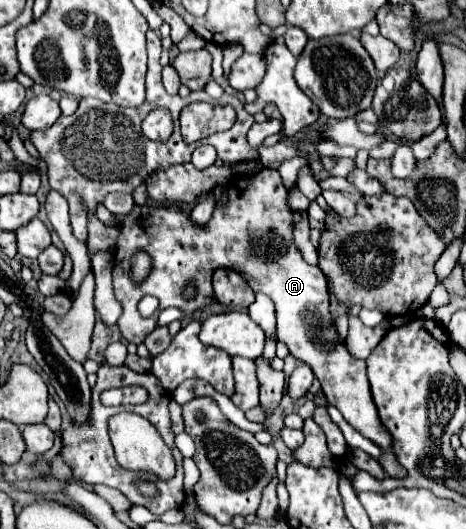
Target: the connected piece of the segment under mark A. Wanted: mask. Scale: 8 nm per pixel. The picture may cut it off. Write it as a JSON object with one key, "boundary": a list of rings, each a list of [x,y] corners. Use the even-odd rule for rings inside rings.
{"boundary":[[[262,168],[254,176],[232,178],[228,182],[226,190],[228,190],[228,198],[230,198],[228,206],[226,208],[218,206],[206,226],[192,226],[192,220],[186,214],[182,214],[178,208],[150,208],[148,218],[140,216],[140,222],[138,222],[140,228],[128,228],[128,216],[118,218],[120,236],[118,236],[118,244],[116,244],[116,252],[114,252],[114,268],[112,268],[112,278],[114,280],[112,282],[114,282],[114,296],[122,304],[122,316],[118,318],[118,328],[120,328],[122,336],[132,344],[142,344],[144,338],[156,328],[158,314],[152,314],[150,318],[142,318],[138,314],[136,304],[140,302],[142,296],[146,296],[146,294],[156,296],[160,300],[158,312],[164,310],[164,308],[176,306],[184,312],[184,316],[190,316],[194,310],[210,304],[210,300],[212,300],[212,272],[218,266],[228,266],[236,272],[240,272],[244,276],[244,280],[250,282],[252,290],[262,290],[264,294],[268,294],[272,298],[272,302],[276,306],[278,340],[282,340],[288,346],[288,350],[294,358],[312,366],[312,372],[320,380],[328,404],[336,406],[342,412],[344,420],[354,430],[358,430],[362,436],[372,440],[378,448],[382,448],[384,452],[392,450],[390,432],[386,432],[384,424],[380,422],[376,404],[374,404],[372,394],[370,394],[370,384],[368,384],[368,378],[366,378],[366,364],[364,364],[364,360],[356,360],[348,354],[346,346],[342,344],[342,340],[336,334],[334,322],[330,320],[330,310],[328,310],[330,308],[330,298],[328,298],[326,278],[324,278],[324,274],[320,274],[320,270],[316,270],[316,266],[306,264],[304,258],[300,256],[300,252],[294,248],[294,242],[292,242],[292,210],[286,204],[288,190],[282,186],[278,170]],[[140,248],[152,258],[152,272],[148,274],[148,278],[144,282],[136,284],[130,276],[132,274],[130,272],[130,260]],[[188,284],[194,286],[196,296],[186,300],[180,294],[184,292],[184,288]]]}

